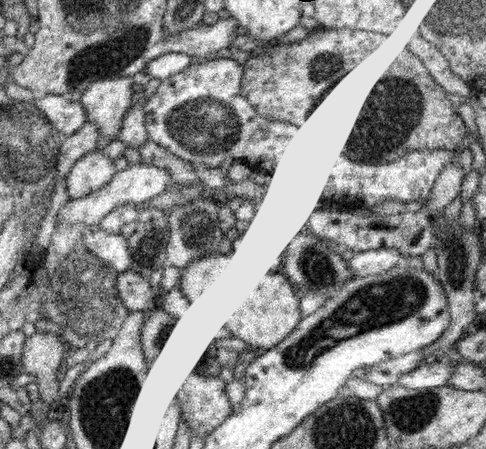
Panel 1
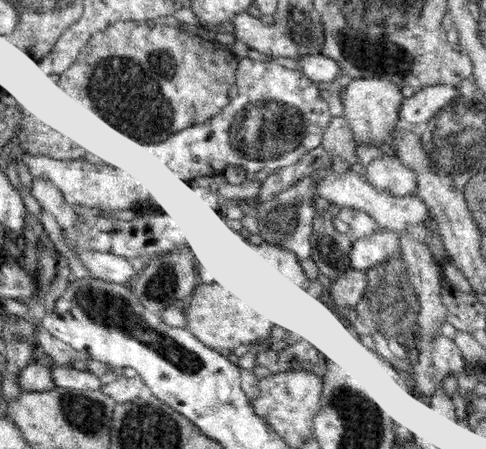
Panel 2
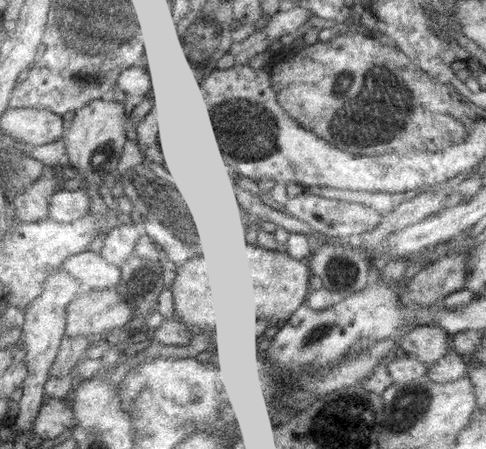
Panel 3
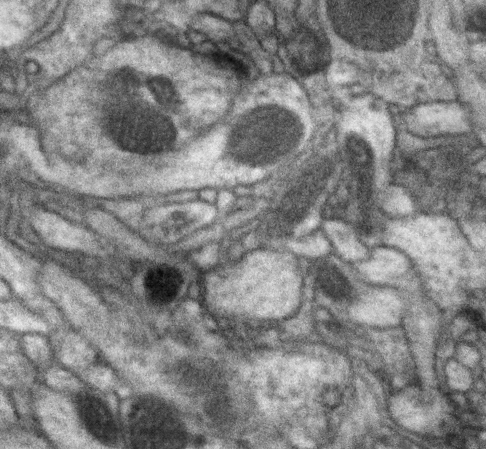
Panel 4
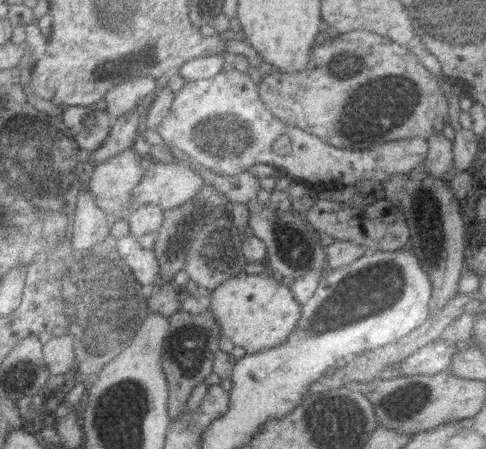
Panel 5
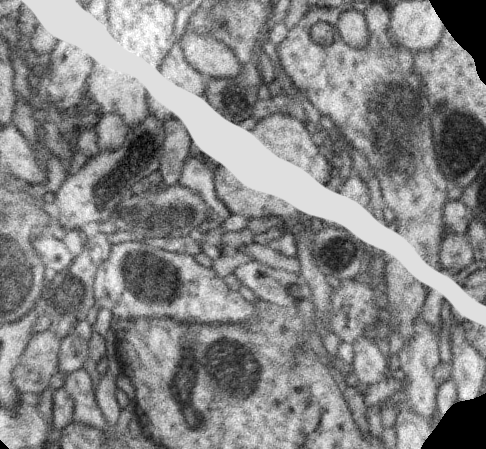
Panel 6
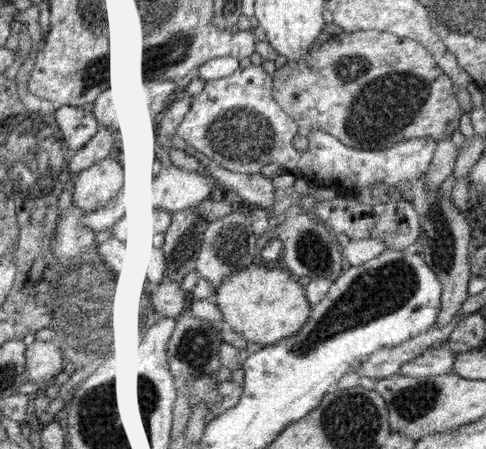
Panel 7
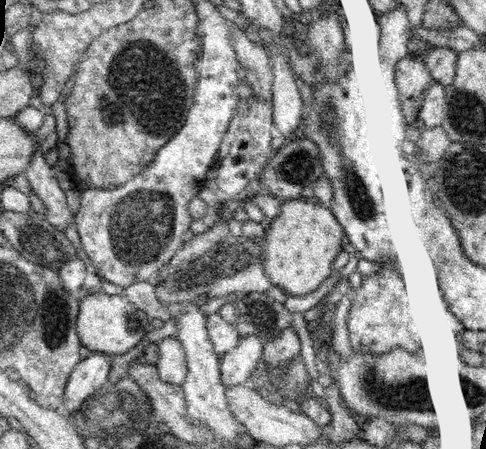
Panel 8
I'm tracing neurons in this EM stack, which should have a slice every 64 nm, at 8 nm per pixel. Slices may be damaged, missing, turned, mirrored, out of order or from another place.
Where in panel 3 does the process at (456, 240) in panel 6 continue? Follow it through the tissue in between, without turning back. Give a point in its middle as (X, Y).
(427, 345)

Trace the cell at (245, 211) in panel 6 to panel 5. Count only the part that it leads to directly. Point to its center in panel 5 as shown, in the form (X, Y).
(257, 312)

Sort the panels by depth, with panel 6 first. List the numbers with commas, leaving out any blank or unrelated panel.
6, 4, 3, 8, 2, 1, 7, 5

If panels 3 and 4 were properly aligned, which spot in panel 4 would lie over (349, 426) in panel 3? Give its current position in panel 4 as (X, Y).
(149, 430)

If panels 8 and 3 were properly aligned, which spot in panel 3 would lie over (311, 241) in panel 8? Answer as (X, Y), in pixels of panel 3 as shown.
(267, 293)

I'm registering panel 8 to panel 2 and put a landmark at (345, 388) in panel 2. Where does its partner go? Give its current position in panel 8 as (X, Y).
(354, 368)

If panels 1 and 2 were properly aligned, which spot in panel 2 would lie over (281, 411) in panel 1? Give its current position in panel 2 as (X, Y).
(210, 413)

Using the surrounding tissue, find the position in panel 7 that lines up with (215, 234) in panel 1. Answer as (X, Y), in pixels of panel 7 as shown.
(248, 243)

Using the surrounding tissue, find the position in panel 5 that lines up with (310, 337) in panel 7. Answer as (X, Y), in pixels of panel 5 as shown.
(294, 339)

